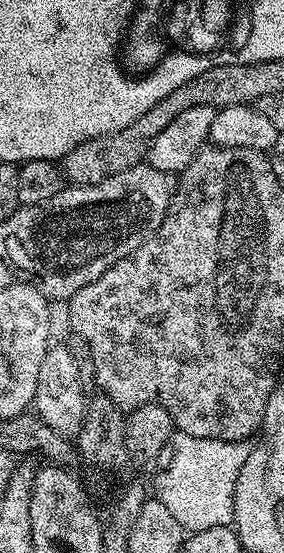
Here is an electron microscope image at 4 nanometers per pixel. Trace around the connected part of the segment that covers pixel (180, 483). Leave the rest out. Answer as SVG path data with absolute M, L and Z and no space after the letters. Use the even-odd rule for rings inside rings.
M175 432L168 447L170 459L156 479L156 499L164 503L164 507L187 532L199 533L211 527L231 526L235 513L236 481L248 453L249 448L243 442L199 439L187 432Z

